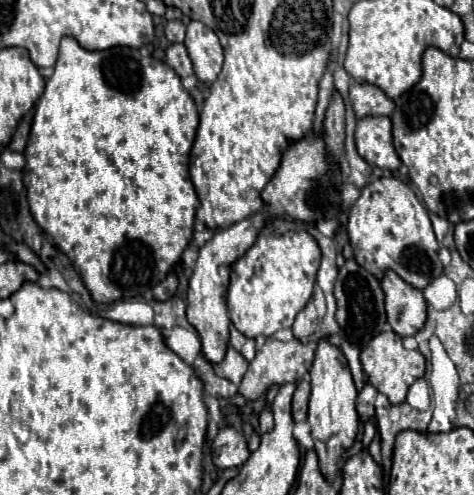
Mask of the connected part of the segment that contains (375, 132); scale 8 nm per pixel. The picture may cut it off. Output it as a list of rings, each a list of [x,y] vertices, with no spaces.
[[[363,118],[355,128],[355,142],[359,156],[371,166],[397,170],[401,160],[393,148],[391,120],[389,118]]]

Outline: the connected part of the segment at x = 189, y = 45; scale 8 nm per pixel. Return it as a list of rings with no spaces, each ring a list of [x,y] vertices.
[[[191,22],[187,26],[185,48],[199,82],[211,86],[223,66],[223,48],[215,32],[203,22]]]

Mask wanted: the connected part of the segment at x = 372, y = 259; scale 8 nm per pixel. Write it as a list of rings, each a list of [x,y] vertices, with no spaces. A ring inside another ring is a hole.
[[[395,176],[377,178],[361,190],[361,196],[349,212],[347,234],[357,264],[377,280],[381,280],[387,270],[393,270],[407,284],[423,290],[431,280],[443,274],[443,264],[437,256],[439,242],[433,234],[429,214],[413,188]]]

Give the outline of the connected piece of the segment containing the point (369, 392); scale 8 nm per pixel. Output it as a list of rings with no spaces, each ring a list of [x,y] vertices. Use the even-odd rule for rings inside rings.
[[[369,382],[363,386],[363,390],[357,396],[357,412],[361,418],[371,418],[375,414],[375,398],[377,398],[377,388],[371,386]]]

